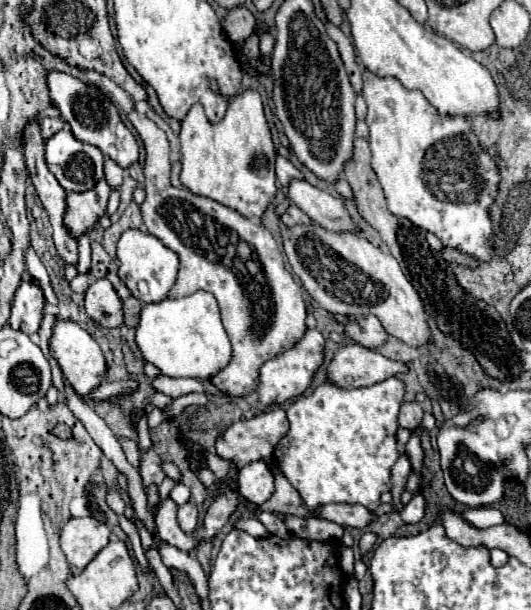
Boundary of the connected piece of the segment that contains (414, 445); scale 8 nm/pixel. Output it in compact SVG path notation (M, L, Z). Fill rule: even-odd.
M418 428L418 430L414 430L412 436L410 436L410 440L408 440L408 444L404 446L406 454L410 456L412 468L414 468L416 472L420 472L420 468L422 468L422 446L420 446L420 436L422 436L424 432L428 432L428 430L426 430L426 428Z

